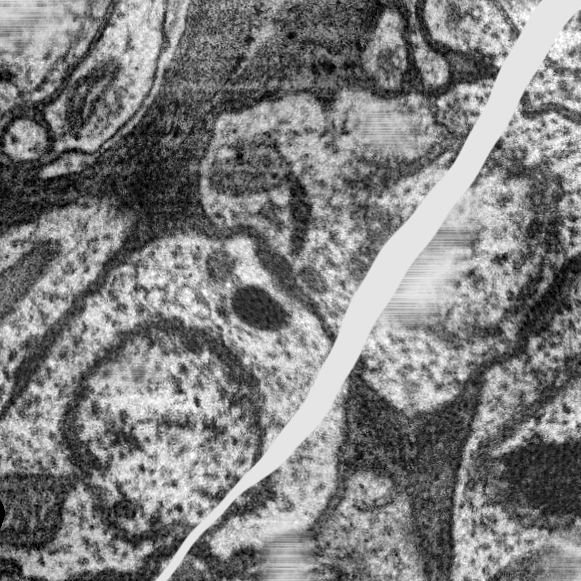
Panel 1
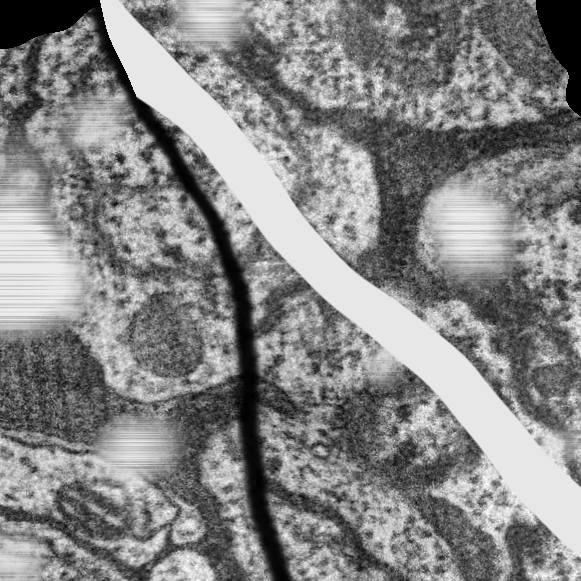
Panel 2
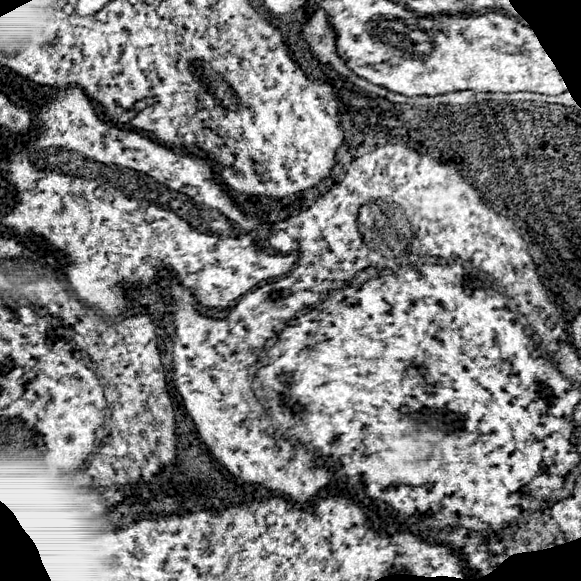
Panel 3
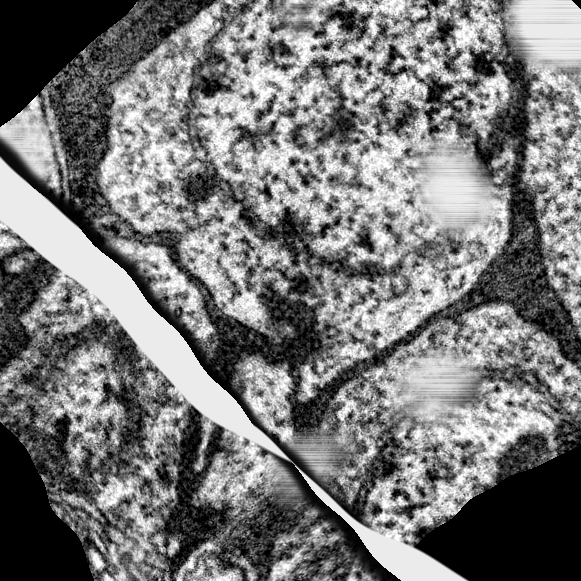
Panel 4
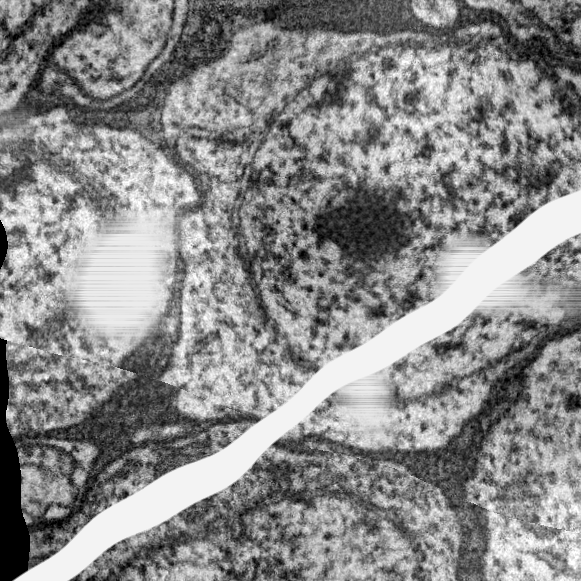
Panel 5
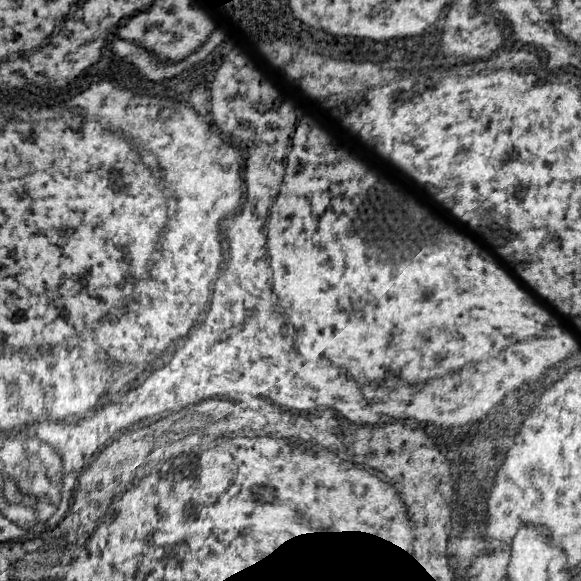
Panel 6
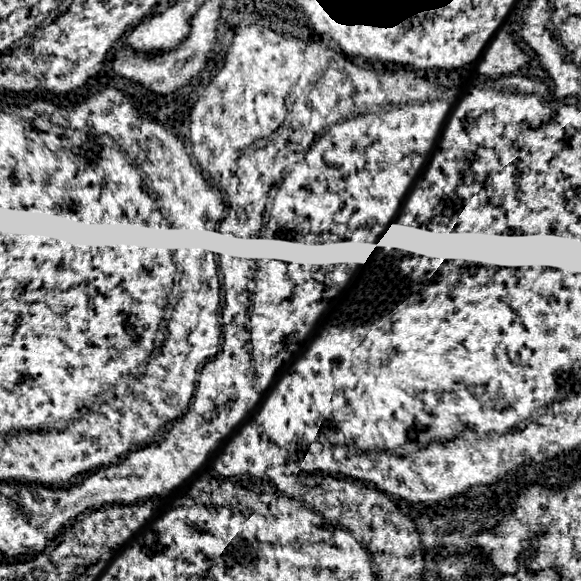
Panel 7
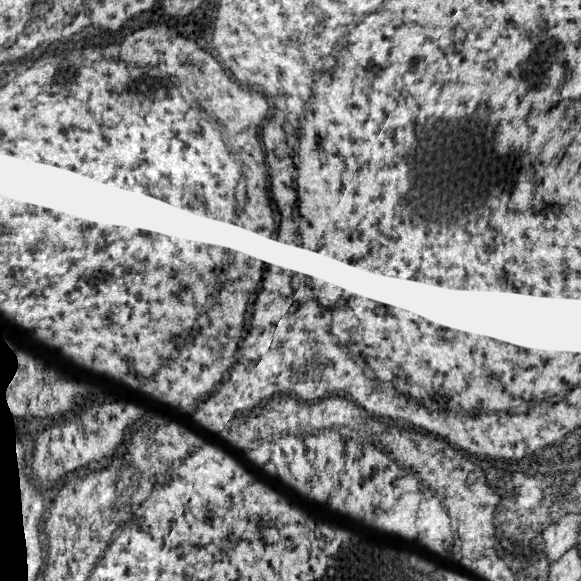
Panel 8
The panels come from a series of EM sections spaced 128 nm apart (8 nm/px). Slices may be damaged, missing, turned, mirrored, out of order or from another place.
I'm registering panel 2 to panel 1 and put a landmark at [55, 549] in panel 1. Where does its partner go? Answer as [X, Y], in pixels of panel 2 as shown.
[518, 537]

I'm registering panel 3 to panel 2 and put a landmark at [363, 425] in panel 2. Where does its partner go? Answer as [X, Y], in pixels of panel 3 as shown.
[141, 226]

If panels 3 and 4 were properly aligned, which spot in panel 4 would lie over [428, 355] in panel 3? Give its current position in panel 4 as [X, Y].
[326, 108]

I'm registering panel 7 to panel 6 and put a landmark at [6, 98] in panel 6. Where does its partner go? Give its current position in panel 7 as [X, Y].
[4, 121]

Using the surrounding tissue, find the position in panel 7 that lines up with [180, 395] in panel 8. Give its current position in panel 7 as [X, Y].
[129, 446]

